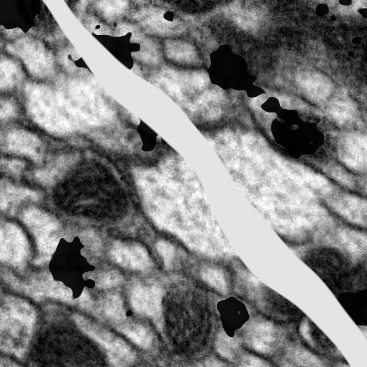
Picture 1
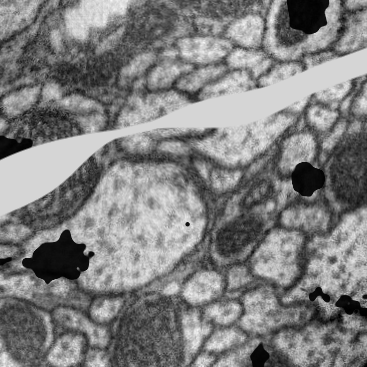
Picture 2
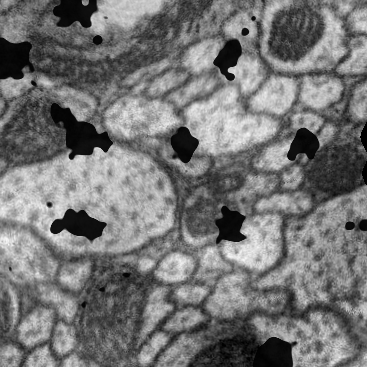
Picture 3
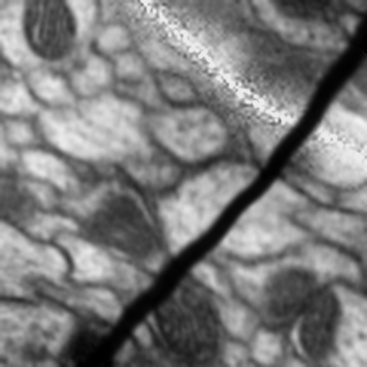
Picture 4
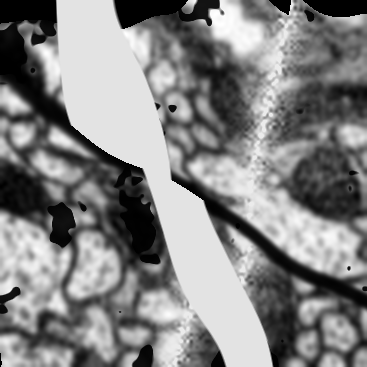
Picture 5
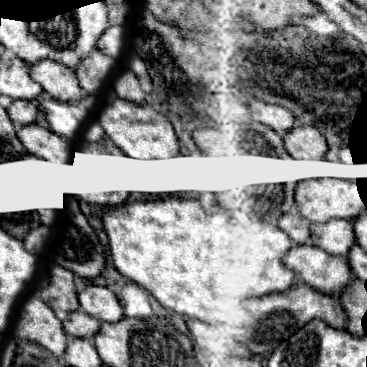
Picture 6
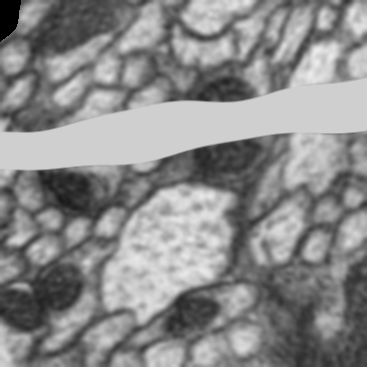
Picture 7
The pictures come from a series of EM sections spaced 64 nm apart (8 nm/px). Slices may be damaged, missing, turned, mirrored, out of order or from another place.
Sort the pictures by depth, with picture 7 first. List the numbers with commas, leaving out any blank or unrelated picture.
7, 1, 4, 6, 5, 3, 2

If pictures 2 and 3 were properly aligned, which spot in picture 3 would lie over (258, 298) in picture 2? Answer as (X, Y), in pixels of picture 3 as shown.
(223, 287)

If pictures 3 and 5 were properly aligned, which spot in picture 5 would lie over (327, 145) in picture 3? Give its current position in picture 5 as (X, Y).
(14, 164)

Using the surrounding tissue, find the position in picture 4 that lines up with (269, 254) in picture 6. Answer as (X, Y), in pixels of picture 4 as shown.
(289, 212)

